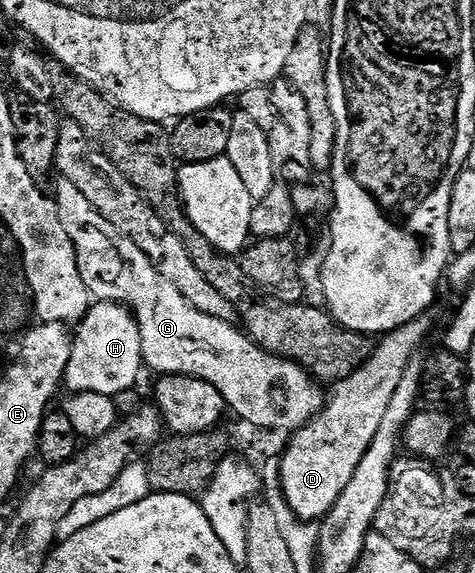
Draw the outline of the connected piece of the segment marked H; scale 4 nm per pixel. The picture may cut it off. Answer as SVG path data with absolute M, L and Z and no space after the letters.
M95 303L78 330L72 358L66 367L65 387L70 387L71 393L95 392L115 398L131 391L138 375L144 372L142 334L133 311L125 304Z

